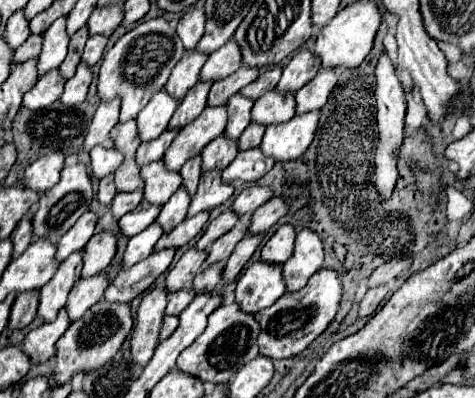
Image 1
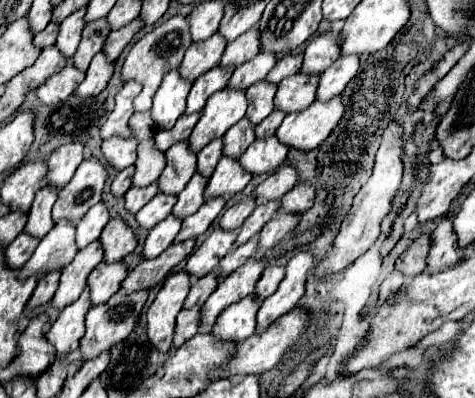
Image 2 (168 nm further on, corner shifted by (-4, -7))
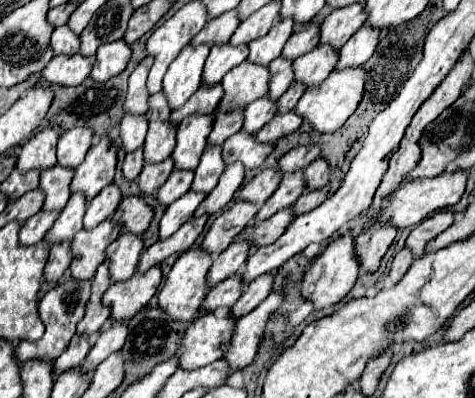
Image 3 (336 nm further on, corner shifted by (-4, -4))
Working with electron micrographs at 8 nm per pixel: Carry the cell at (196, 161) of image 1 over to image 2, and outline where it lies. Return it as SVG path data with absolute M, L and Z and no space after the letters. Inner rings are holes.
M218 138L212 144L208 144L208 148L202 148L198 152L198 174L202 174L204 178L210 178L212 176L218 160L222 158L220 150L222 150L222 142Z

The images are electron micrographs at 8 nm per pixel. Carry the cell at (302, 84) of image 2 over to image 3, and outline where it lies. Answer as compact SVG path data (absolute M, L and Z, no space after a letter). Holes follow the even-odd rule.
M318 45L312 49L312 53L304 53L304 57L294 61L294 79L306 87L320 85L320 81L324 81L334 71L336 57L338 49L332 49L332 45Z

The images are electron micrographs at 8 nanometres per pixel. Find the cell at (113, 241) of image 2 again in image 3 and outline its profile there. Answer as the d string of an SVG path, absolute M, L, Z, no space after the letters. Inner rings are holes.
M130 195L130 197L122 199L122 203L118 205L118 209L116 209L116 213L112 217L116 221L124 223L124 231L142 235L148 229L150 221L154 217L154 211L142 197Z

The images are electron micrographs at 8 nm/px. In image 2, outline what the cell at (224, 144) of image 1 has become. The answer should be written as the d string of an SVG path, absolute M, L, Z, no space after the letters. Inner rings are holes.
M242 118L222 136L222 142L222 156L238 160L244 150L254 142L254 126L250 126L250 122Z

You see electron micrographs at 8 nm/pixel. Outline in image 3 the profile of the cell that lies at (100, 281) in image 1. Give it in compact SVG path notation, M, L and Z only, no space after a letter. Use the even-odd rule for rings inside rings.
M128 231L120 233L120 237L106 251L106 257L110 259L112 283L126 281L134 275L142 249L144 249L144 241L140 235L134 235Z

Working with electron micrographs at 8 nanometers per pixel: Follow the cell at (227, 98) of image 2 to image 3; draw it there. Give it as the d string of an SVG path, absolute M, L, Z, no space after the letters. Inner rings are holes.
M250 61L236 65L236 69L228 71L228 75L222 79L224 97L220 101L220 111L242 109L258 97L264 97L268 93L268 81L268 65L256 65Z

